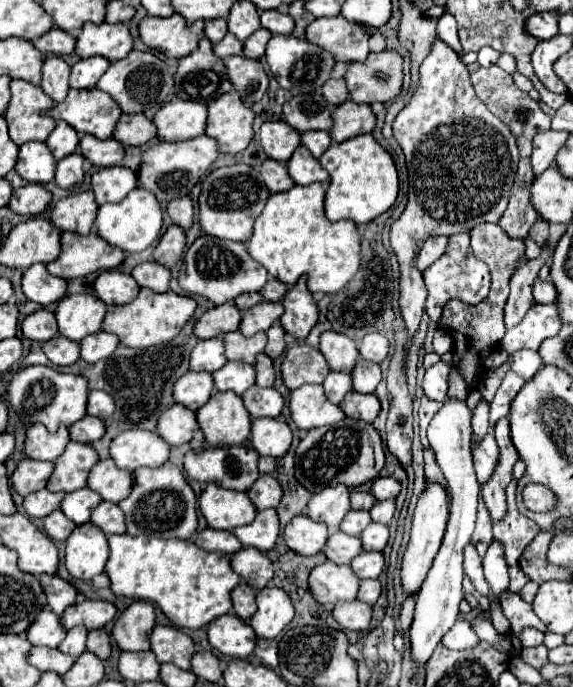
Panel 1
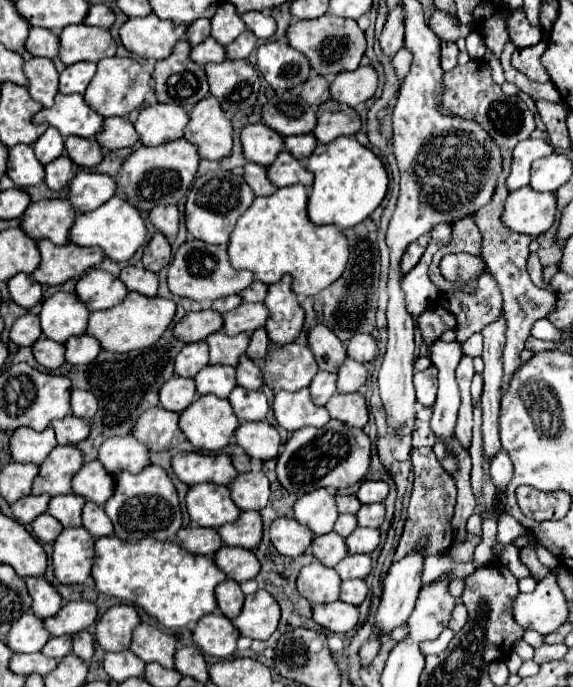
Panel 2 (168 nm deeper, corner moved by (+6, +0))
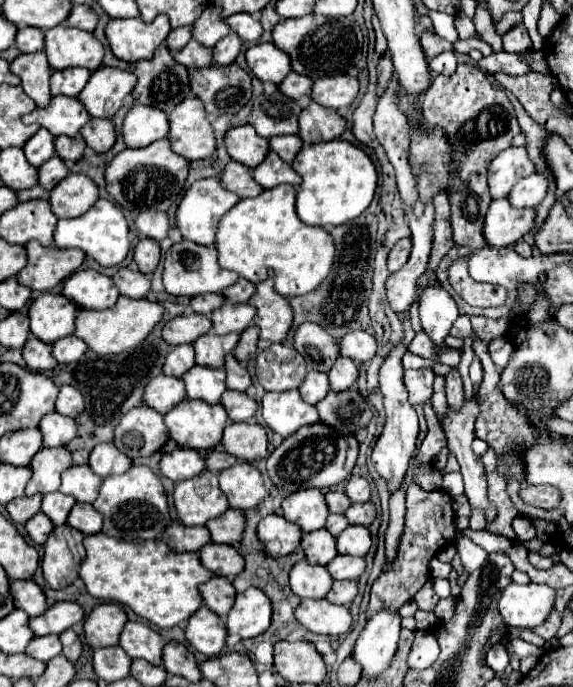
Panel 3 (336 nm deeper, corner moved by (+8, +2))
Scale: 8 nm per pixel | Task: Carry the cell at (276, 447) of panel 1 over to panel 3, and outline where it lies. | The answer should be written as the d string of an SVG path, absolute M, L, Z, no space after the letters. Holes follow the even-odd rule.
M229 423L223 431L221 445L225 451L247 463L265 459L267 431L259 423Z

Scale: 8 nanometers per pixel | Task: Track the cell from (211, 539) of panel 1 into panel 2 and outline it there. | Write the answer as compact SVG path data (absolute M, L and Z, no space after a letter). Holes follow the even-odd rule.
M183 527L177 533L177 543L183 545L191 553L207 553L207 557L213 557L215 551L223 547L223 541L217 533L217 529L205 529L205 527Z

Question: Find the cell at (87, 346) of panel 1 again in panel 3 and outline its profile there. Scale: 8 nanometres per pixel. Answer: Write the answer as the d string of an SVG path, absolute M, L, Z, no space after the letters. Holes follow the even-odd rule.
M69 335L69 337L63 337L57 343L53 343L51 353L57 359L57 363L73 363L73 361L81 359L85 351L87 351L87 345L79 337Z

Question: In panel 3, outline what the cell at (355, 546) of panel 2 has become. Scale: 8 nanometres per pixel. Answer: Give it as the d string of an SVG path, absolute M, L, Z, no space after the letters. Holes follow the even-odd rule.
M349 525L341 535L337 535L337 551L341 555L365 557L371 547L371 535L367 527Z

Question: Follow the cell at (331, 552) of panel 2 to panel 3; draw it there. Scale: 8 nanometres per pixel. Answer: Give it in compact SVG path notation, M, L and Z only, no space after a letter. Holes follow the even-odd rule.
M327 529L305 533L301 539L301 547L311 565L327 565L337 555L335 537L329 535Z

